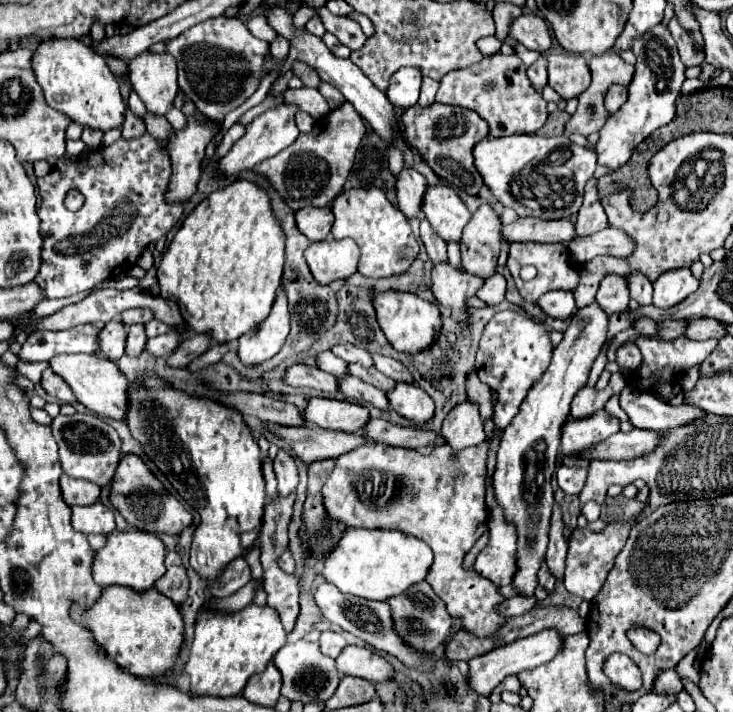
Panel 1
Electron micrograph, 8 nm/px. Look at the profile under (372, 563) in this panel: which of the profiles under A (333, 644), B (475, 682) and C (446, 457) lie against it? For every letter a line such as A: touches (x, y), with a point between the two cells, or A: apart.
A: apart
B: apart
C: touches (407, 534)

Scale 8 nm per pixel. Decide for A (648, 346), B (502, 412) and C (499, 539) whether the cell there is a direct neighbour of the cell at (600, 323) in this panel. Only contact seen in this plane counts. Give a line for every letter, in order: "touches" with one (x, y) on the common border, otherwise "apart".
A: apart
B: touches (529, 389)
C: touches (516, 540)

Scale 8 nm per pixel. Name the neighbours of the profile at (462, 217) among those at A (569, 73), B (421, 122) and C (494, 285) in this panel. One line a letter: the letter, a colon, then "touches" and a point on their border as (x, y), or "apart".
A: apart
B: touches (450, 185)
C: apart

